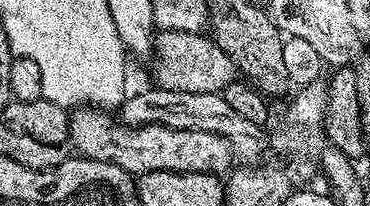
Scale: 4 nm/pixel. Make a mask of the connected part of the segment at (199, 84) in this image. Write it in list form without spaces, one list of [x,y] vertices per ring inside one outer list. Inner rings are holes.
[[[161,31],[154,39],[154,78],[159,87],[172,92],[217,94],[239,77],[234,61],[205,33]]]

